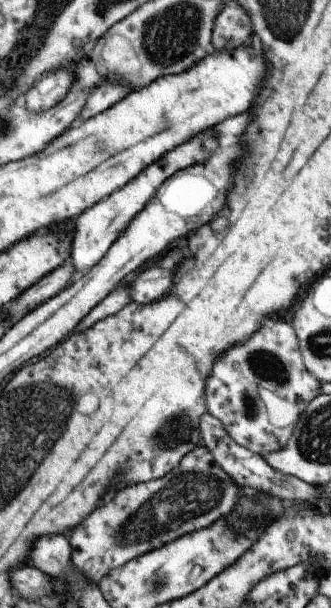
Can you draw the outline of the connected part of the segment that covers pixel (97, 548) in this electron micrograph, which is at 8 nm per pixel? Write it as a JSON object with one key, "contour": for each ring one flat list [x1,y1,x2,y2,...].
{"contour":[[196,445,166,476,119,489,107,505,97,507,75,527,69,545,76,574,97,586,107,572,130,559,227,516,238,501,240,489,243,488,232,482,209,450]]}

